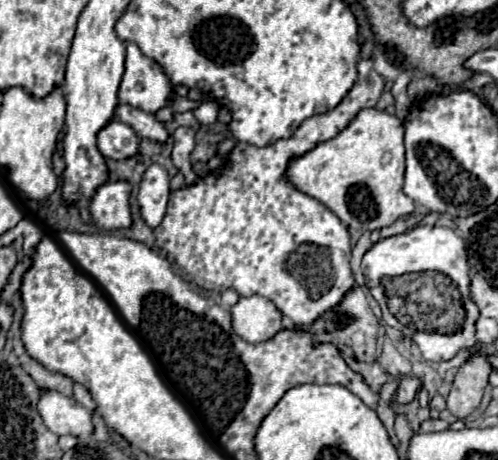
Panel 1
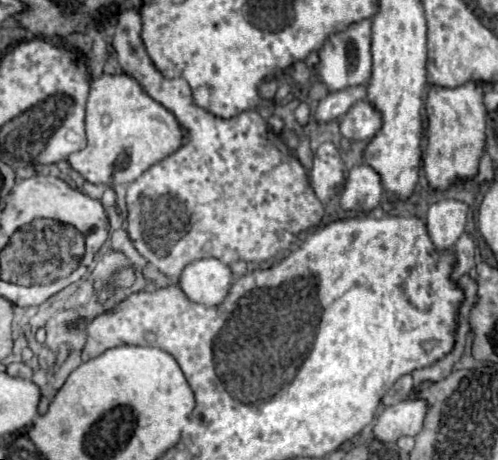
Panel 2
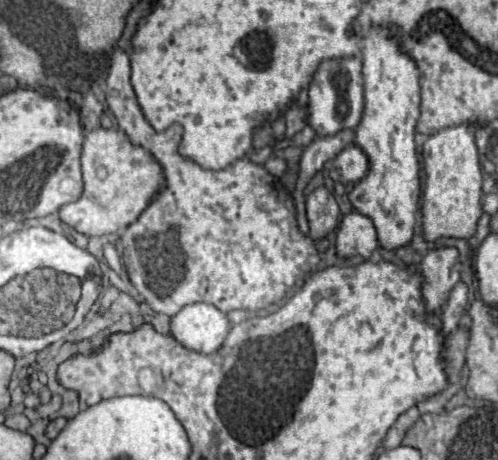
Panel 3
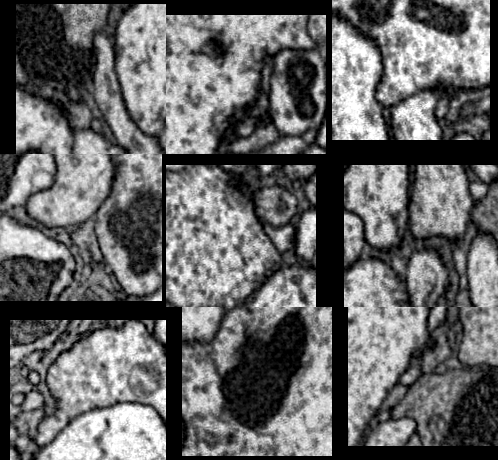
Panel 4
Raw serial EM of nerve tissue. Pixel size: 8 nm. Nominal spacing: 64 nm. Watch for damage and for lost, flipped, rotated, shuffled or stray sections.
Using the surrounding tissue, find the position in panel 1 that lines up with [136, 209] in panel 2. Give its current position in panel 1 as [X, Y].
[341, 253]

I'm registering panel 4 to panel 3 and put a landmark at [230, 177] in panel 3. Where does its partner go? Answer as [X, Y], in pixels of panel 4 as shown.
[190, 175]

